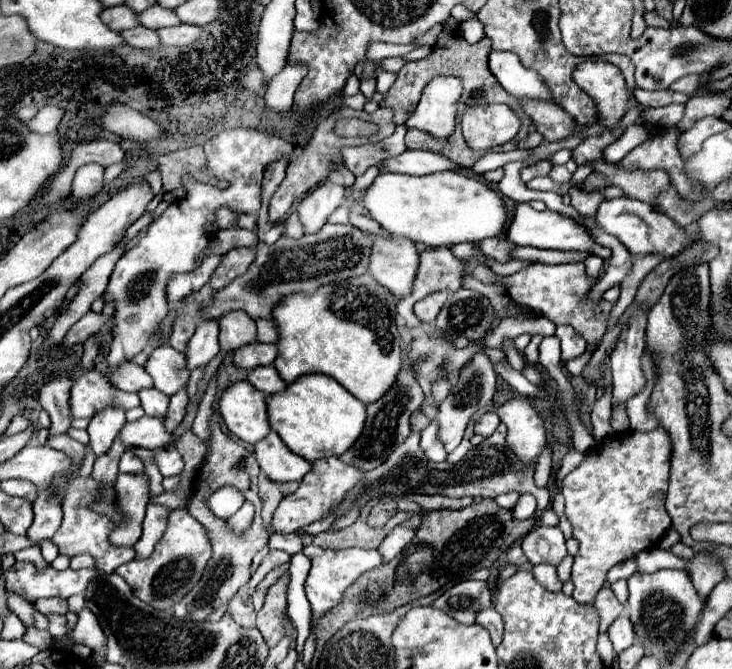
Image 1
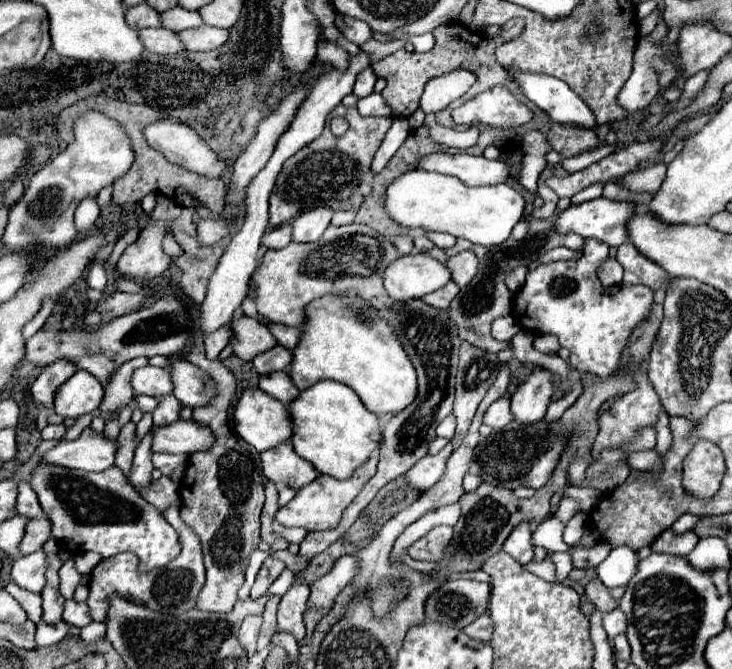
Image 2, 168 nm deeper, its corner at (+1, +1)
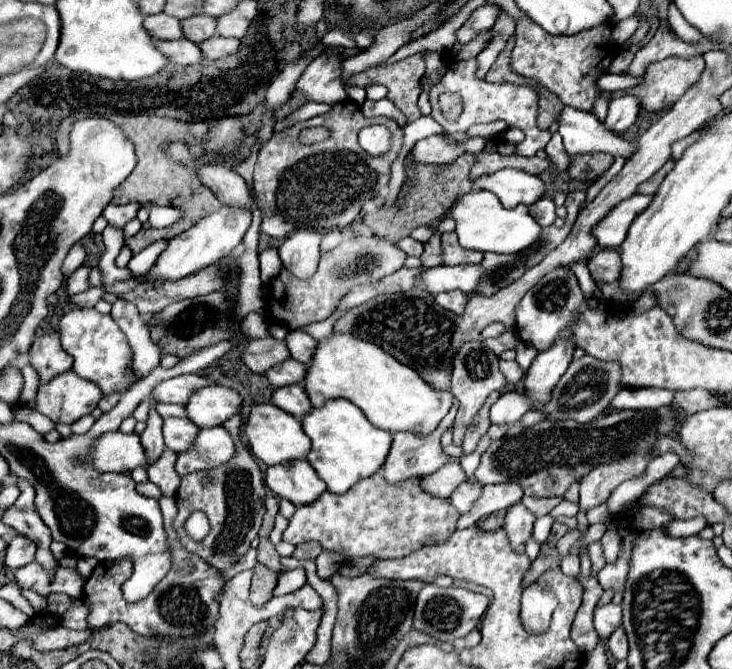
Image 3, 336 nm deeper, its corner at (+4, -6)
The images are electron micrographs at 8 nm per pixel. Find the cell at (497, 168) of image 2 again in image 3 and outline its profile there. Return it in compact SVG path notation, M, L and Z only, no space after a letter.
M503 169L491 175L477 177L473 181L473 189L487 189L495 193L505 207L515 207L517 203L533 205L545 193L545 183L525 171Z

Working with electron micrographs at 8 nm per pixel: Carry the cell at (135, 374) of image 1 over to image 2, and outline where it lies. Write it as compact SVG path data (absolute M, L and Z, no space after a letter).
M156 366L138 368L132 376L132 388L134 394L148 394L154 398L172 394L174 384L170 384L170 368L156 368Z

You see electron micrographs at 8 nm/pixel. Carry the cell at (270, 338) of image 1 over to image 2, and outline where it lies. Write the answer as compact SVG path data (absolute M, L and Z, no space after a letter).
M270 324L268 326L270 332L274 334L274 338L278 340L280 346L292 350L298 346L298 340L300 340L300 328L290 328L290 326L282 326L282 324Z

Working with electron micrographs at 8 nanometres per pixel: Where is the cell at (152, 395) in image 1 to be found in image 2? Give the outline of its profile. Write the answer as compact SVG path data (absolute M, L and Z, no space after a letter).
M164 396L158 404L158 408L152 412L154 414L154 426L168 426L176 420L180 420L182 404L174 396Z

